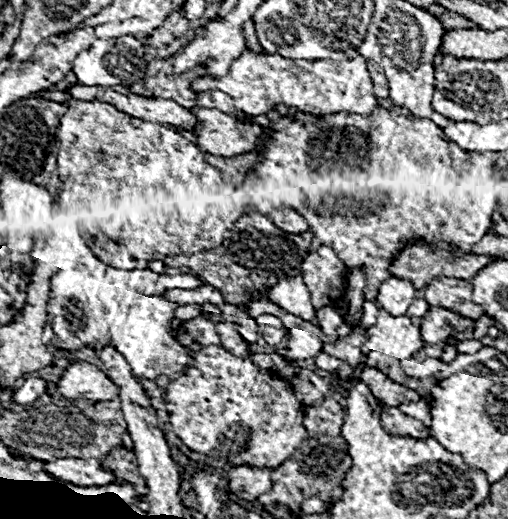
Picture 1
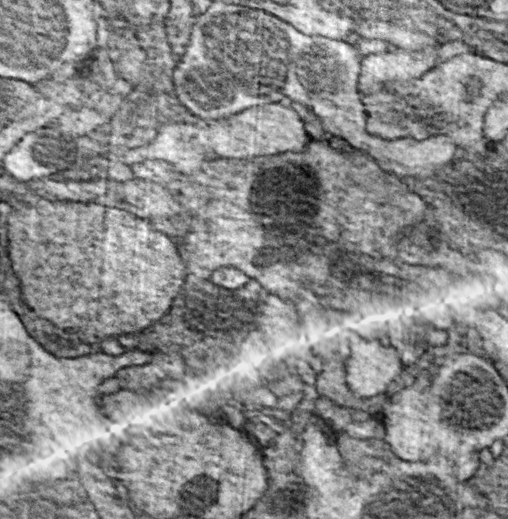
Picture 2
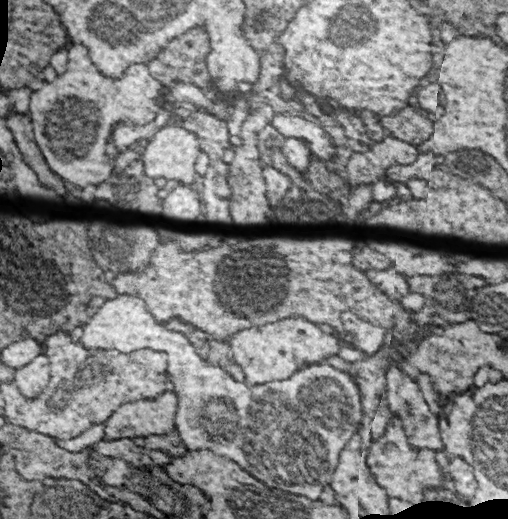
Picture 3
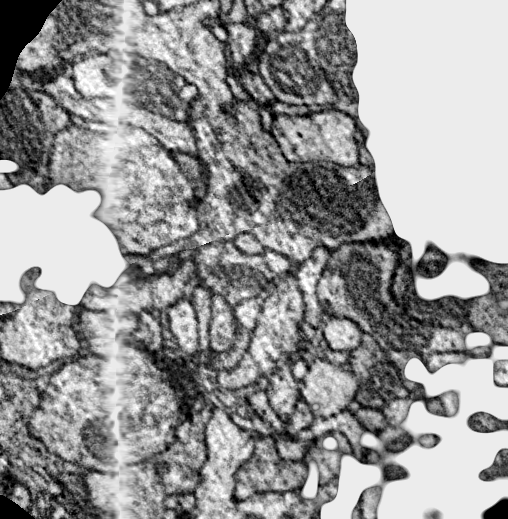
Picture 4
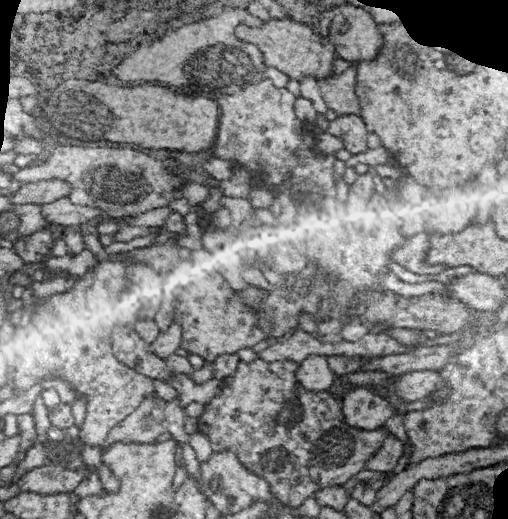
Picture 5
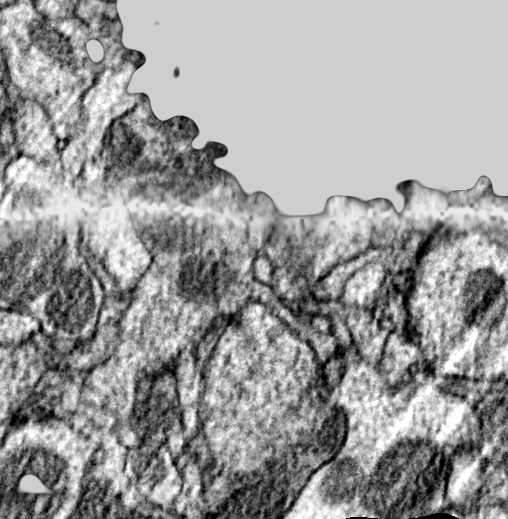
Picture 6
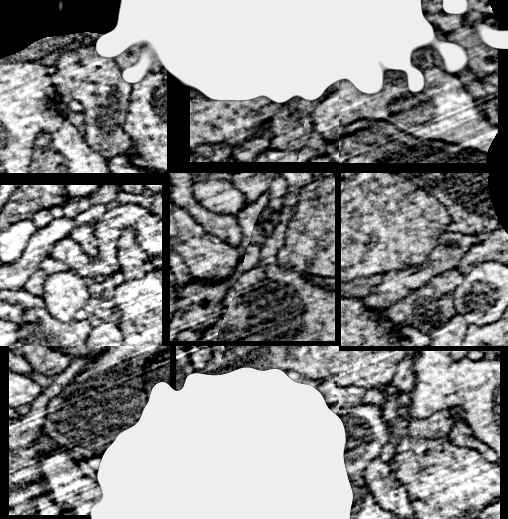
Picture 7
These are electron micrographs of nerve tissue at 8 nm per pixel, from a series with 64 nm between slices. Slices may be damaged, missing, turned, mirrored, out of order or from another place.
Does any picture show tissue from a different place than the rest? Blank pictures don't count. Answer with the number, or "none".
5

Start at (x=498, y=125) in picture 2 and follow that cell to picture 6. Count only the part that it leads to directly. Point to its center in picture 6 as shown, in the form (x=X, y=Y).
(x=52, y=6)

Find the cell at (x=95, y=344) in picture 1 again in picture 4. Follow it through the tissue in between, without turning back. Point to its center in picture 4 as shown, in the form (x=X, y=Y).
(x=31, y=313)

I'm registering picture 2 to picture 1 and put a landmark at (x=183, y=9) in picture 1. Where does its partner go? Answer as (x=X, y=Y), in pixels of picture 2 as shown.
(x=103, y=86)

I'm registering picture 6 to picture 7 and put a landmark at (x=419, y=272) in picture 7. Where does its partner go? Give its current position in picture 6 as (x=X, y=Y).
(x=196, y=424)

